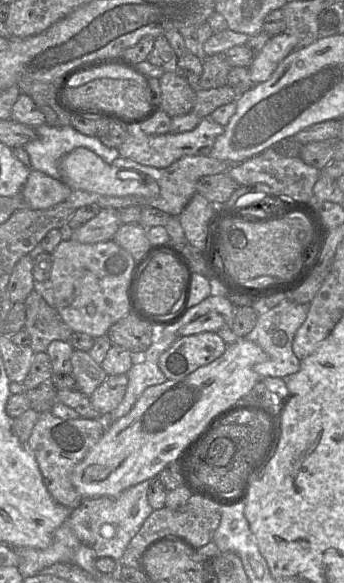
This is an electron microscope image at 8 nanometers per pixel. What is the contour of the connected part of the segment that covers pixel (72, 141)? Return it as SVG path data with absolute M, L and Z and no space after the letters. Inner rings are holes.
M46 123L34 128L37 138L23 146L31 168L60 180L59 162L62 157L77 147L85 147L111 164L118 158L116 148L105 146L98 137L84 135L68 126L50 126Z

